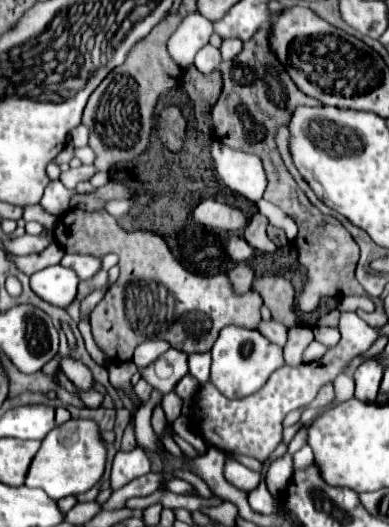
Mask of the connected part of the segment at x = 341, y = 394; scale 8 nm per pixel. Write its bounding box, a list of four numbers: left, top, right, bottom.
[334,374,354,402]

